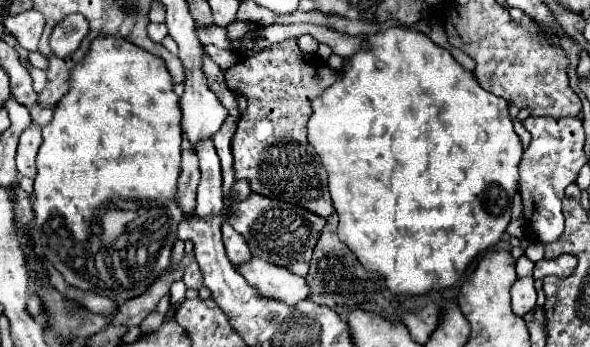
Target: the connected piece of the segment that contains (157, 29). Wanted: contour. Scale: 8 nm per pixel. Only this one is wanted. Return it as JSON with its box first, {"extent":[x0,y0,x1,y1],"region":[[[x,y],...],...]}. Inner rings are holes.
{"extent":[149,23,167,43],"region":[[[149,23],[149,37],[155,41],[155,43],[161,43],[165,37],[167,37],[167,27],[165,23]]]}

